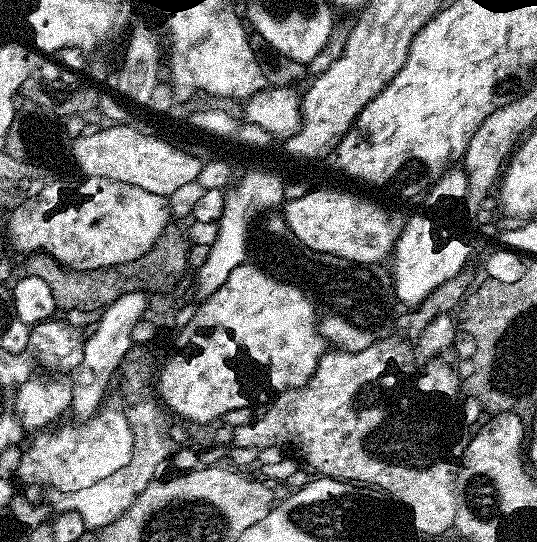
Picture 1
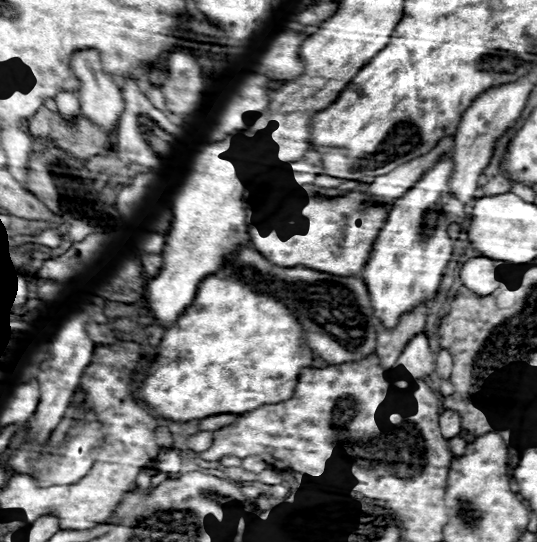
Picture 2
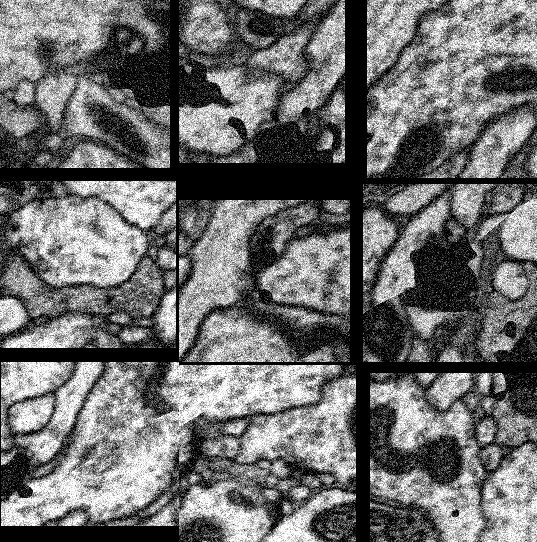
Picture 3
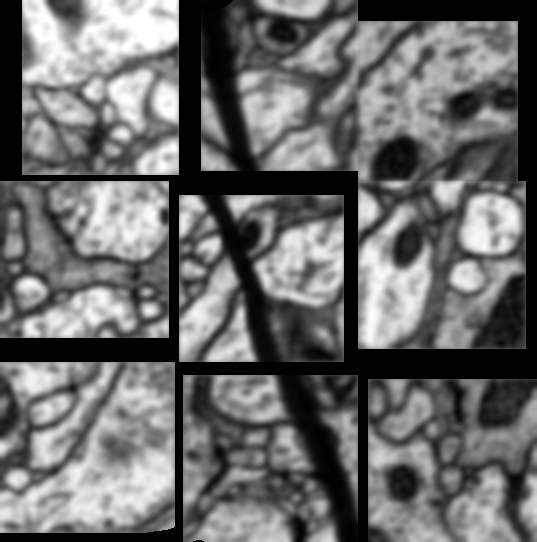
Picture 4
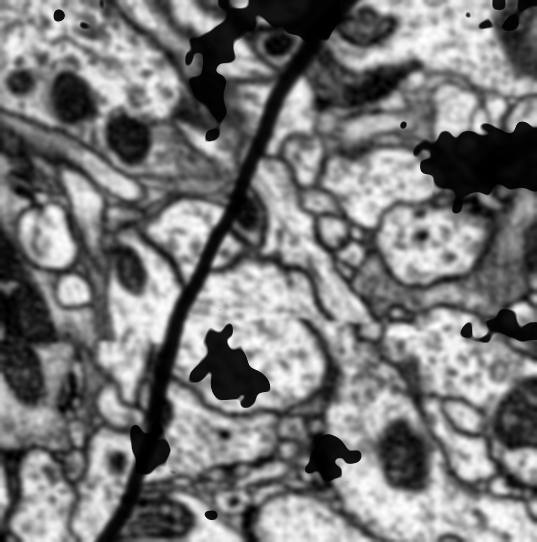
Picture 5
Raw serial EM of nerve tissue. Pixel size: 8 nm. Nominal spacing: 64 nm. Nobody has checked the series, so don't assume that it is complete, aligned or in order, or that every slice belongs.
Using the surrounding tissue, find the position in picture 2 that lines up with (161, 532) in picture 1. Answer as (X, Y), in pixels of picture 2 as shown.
(141, 531)

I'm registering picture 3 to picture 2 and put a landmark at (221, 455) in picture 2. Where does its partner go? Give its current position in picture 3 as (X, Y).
(246, 458)

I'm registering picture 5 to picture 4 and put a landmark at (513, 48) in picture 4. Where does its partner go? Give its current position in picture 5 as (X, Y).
(17, 29)

